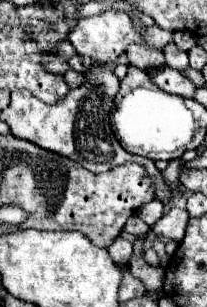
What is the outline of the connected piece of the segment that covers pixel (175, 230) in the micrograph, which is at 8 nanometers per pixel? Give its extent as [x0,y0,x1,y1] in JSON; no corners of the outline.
[152,207,188,241]

